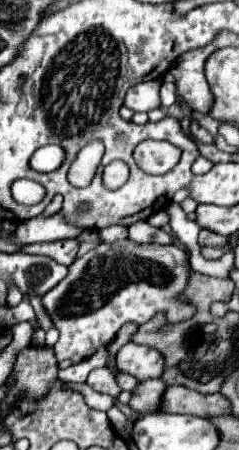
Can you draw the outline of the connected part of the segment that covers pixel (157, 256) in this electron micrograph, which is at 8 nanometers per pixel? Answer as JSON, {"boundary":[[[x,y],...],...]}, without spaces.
{"boundary":[[[119,240],[113,244],[101,242],[97,248],[89,250],[85,256],[77,258],[69,266],[69,274],[49,292],[43,296],[43,306],[51,314],[53,324],[59,330],[59,340],[55,344],[55,356],[57,360],[71,360],[81,362],[97,352],[97,348],[103,348],[111,344],[111,340],[117,336],[121,326],[125,324],[145,324],[149,322],[157,312],[163,312],[171,322],[185,322],[195,316],[195,308],[191,302],[181,300],[183,290],[187,288],[191,276],[189,266],[189,252],[171,244],[137,244],[131,240]]]}

